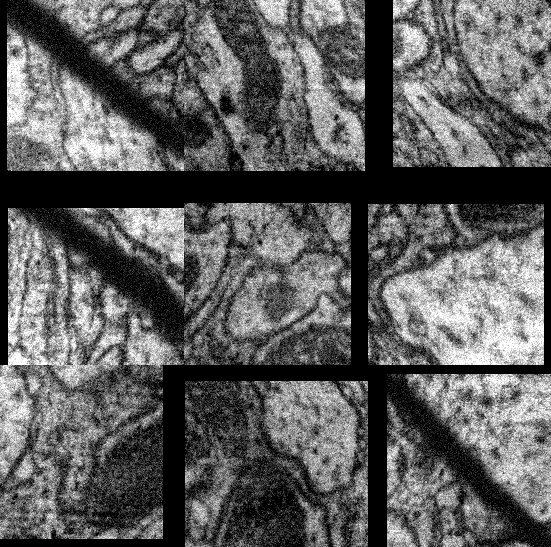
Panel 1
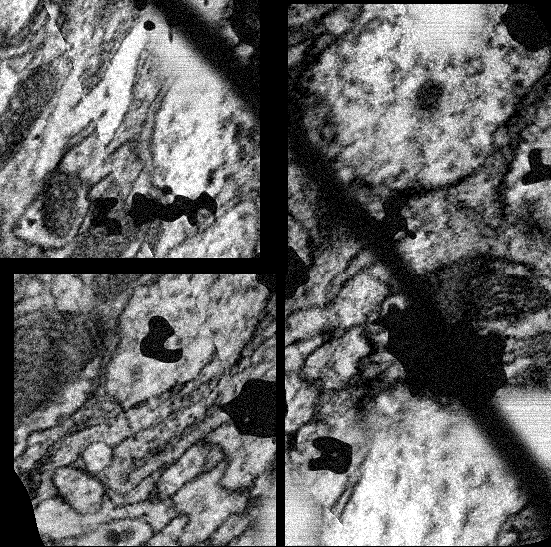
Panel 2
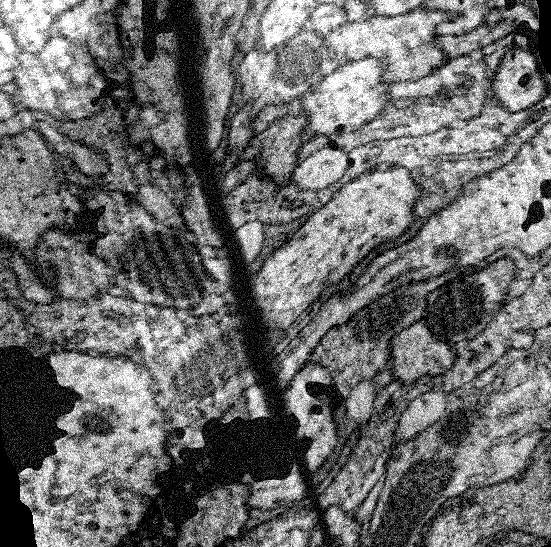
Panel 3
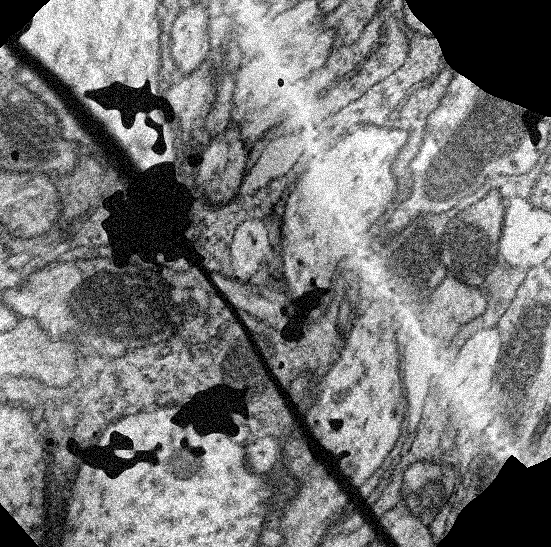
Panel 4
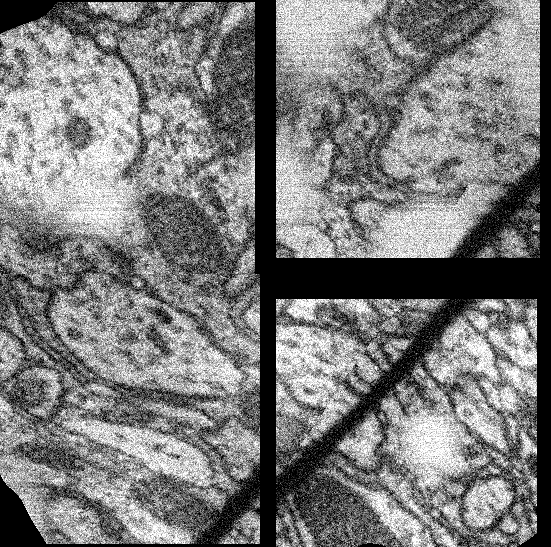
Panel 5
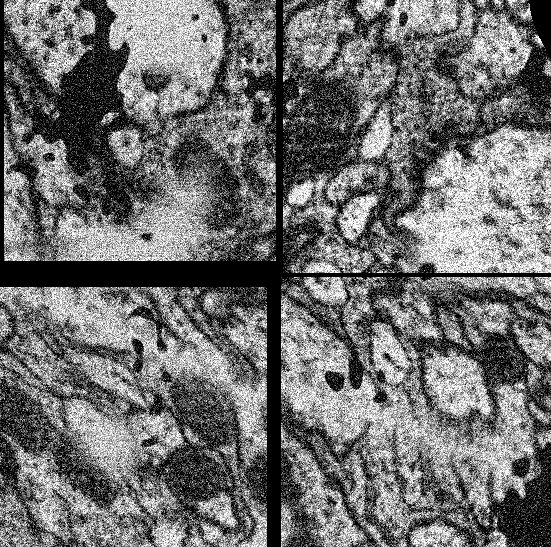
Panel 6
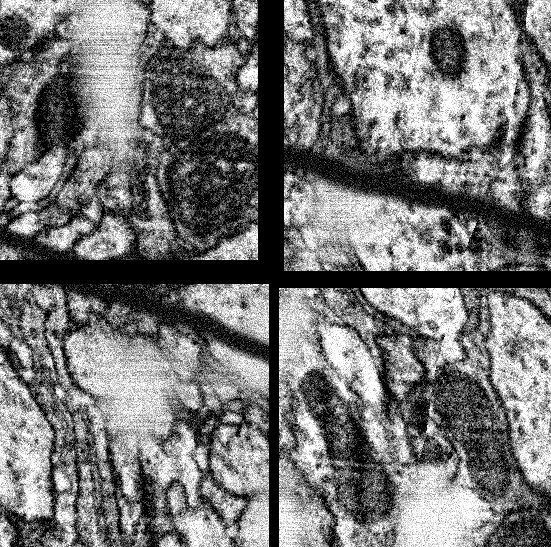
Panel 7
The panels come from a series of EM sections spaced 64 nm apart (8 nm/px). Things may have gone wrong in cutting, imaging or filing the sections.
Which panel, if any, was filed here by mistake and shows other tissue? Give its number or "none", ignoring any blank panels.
none

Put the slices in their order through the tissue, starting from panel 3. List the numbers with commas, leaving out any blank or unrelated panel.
3, 6, 4, 5, 1, 2, 7

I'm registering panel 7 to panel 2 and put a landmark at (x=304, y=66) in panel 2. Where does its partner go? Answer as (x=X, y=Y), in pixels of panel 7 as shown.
(x=360, y=147)

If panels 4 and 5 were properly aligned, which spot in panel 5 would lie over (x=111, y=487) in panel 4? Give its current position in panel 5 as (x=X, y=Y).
(x=68, y=58)

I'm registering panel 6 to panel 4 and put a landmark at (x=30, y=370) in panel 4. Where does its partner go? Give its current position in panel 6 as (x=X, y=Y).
(x=317, y=2)

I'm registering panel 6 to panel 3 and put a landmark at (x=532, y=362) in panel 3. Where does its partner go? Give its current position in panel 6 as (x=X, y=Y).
(x=143, y=546)

